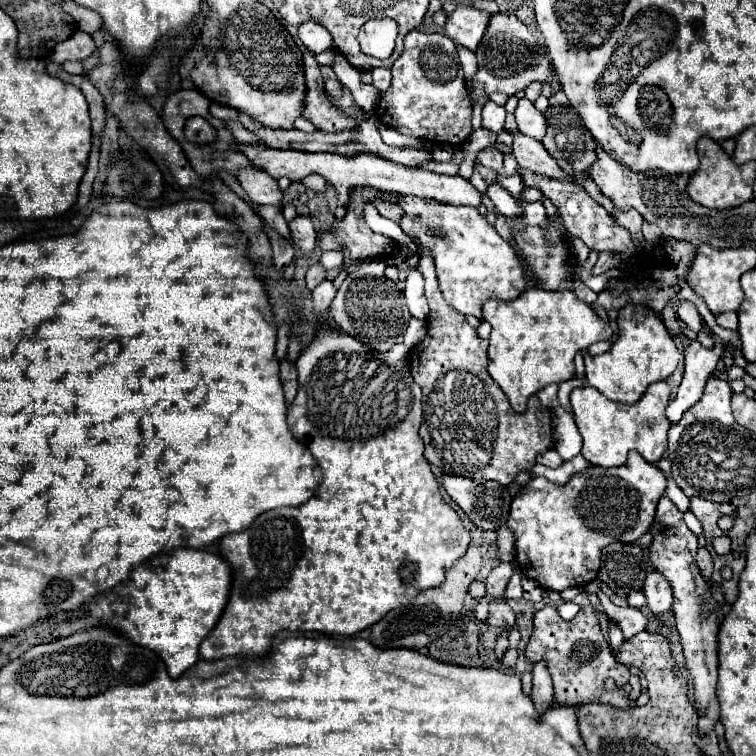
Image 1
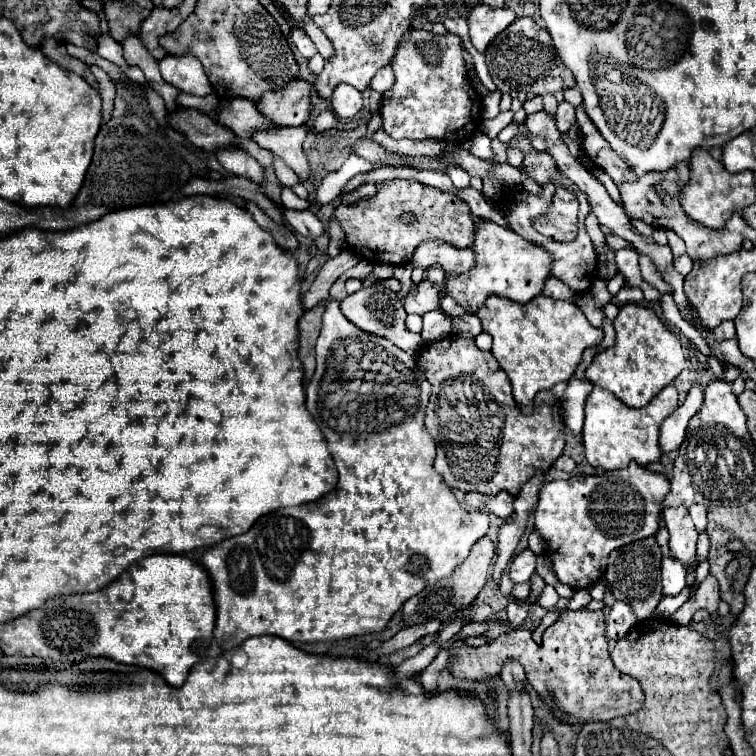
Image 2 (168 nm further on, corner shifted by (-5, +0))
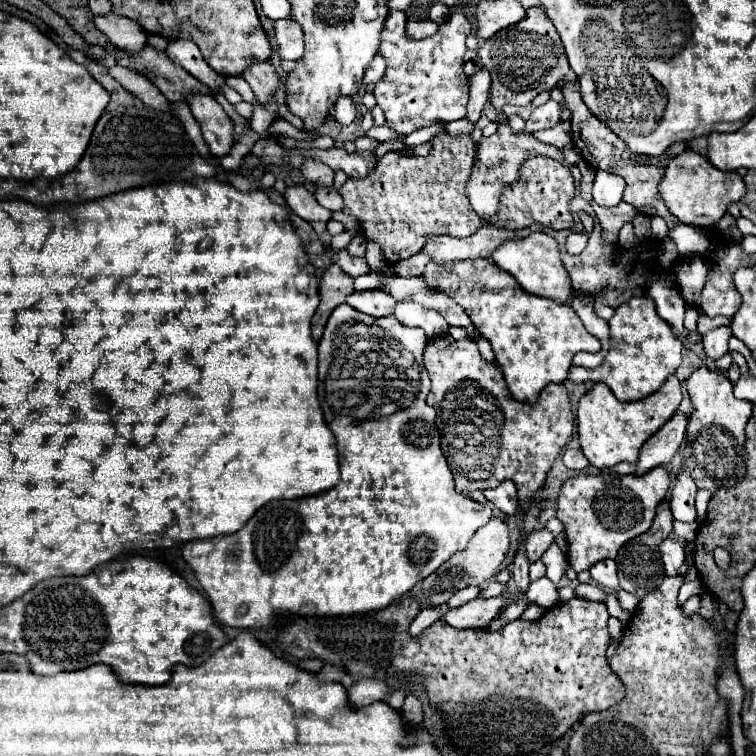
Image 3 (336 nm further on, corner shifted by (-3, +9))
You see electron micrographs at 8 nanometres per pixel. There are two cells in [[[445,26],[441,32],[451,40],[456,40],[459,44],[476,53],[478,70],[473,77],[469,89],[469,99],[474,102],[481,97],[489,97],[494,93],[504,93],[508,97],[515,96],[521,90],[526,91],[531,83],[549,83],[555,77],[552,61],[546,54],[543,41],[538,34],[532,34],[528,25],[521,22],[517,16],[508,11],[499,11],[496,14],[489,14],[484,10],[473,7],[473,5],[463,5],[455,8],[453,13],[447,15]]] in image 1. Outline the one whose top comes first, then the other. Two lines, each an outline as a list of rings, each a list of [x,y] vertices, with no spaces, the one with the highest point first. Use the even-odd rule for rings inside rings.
[[[463,5],[447,15],[446,24],[441,32],[476,53],[490,20],[491,14],[488,12],[479,10],[473,5]]]
[[[499,11],[496,14],[491,15],[490,23],[484,37],[476,49],[476,56],[478,61],[478,70],[473,77],[469,89],[469,99],[474,102],[481,97],[489,97],[494,93],[504,93],[508,97],[515,96],[521,90],[526,91],[526,88],[530,87],[531,83],[549,83],[552,77],[555,77],[552,61],[546,54],[543,41],[538,34],[532,34],[528,29],[528,25],[521,22],[517,16],[508,11]]]

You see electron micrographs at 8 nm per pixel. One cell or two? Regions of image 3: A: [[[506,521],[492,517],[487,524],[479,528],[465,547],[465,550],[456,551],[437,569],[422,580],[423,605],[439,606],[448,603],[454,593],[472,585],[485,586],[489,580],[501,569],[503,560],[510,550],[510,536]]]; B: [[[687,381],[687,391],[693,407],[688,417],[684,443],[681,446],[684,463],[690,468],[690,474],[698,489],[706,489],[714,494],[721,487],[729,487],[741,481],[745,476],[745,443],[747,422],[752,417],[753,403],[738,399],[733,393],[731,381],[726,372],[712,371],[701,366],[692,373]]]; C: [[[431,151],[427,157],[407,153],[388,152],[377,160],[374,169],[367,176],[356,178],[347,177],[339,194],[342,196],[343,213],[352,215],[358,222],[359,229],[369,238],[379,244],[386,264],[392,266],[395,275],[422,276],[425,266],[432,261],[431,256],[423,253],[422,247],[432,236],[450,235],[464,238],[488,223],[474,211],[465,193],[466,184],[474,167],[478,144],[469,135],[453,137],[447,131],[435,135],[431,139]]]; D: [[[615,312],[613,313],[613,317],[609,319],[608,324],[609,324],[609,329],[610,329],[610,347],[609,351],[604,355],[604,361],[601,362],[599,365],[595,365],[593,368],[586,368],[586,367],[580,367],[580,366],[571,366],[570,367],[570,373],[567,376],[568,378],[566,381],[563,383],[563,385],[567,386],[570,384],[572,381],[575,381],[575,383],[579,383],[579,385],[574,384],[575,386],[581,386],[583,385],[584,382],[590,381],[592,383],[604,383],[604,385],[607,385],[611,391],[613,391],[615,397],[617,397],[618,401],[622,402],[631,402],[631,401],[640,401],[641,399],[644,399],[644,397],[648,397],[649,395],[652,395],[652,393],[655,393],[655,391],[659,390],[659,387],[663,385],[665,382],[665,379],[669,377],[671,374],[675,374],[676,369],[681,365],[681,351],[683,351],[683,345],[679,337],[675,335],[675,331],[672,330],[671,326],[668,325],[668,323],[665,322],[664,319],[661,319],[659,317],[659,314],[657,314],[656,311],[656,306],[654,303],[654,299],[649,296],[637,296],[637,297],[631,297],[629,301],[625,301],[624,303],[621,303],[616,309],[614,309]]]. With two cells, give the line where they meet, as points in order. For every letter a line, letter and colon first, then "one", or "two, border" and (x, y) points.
A: one
B: one
C: two, border (421, 250), (406, 258), (392, 266)
D: one

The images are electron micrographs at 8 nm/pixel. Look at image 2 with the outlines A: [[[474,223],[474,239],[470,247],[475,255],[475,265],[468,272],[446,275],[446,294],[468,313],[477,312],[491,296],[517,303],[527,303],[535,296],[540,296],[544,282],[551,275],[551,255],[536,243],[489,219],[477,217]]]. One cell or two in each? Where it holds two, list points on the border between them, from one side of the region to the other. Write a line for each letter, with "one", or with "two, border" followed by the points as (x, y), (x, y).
A: one

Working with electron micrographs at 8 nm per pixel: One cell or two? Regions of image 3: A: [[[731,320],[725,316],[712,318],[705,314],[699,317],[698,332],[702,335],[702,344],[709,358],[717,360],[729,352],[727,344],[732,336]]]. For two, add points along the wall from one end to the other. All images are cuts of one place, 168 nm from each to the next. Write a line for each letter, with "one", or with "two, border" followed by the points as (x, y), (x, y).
A: two, border (729, 327), (726, 325), (716, 326), (702, 336)

